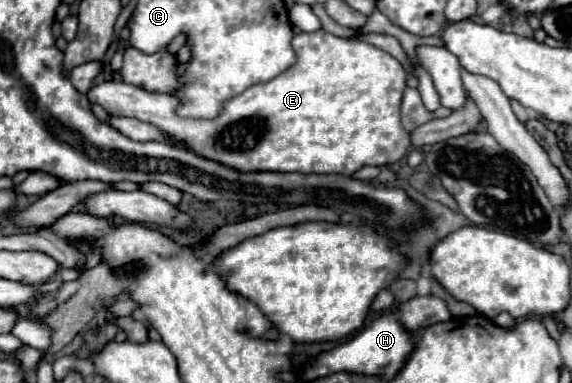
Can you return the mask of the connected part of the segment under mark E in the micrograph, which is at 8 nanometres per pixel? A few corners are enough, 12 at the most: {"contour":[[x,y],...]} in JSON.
{"contour":[[326,33],[214,119],[106,81],[88,99],[230,169],[392,165],[406,71]]}

